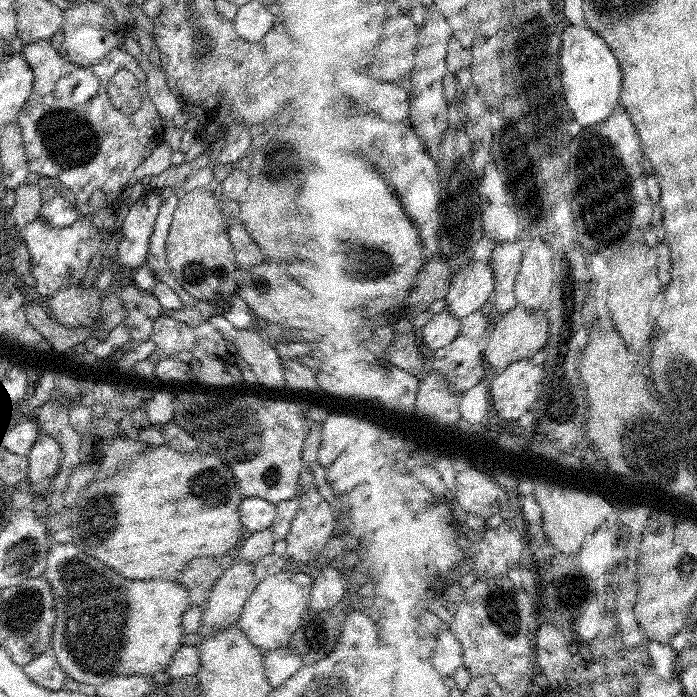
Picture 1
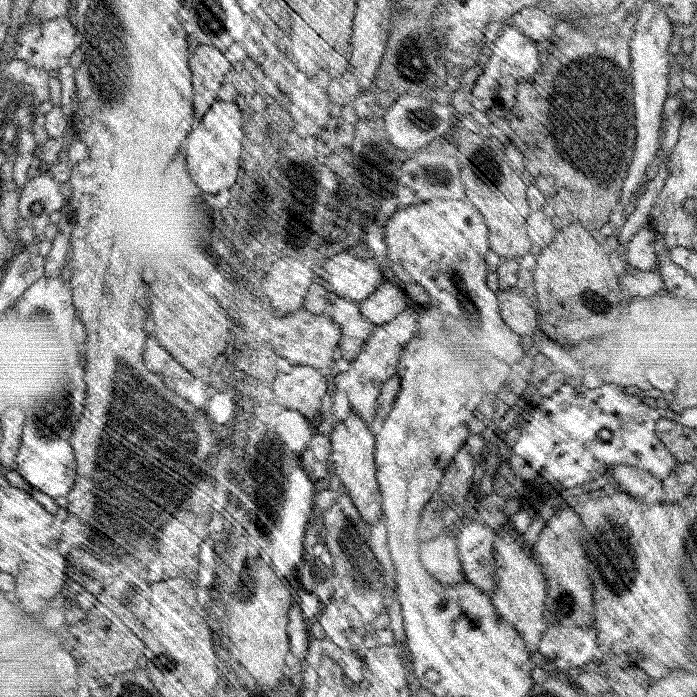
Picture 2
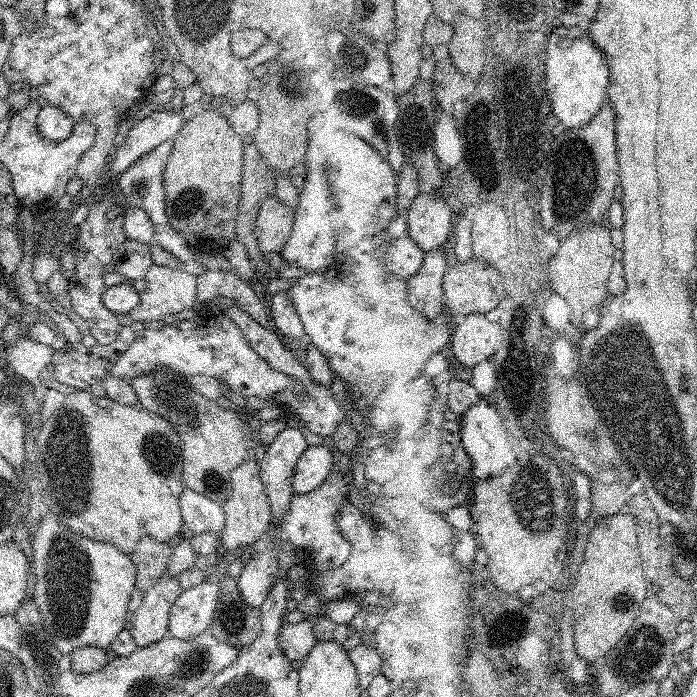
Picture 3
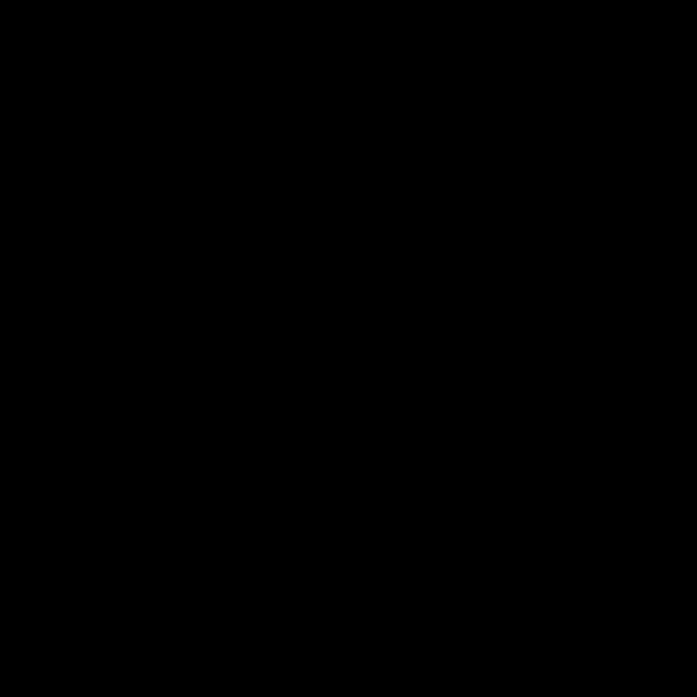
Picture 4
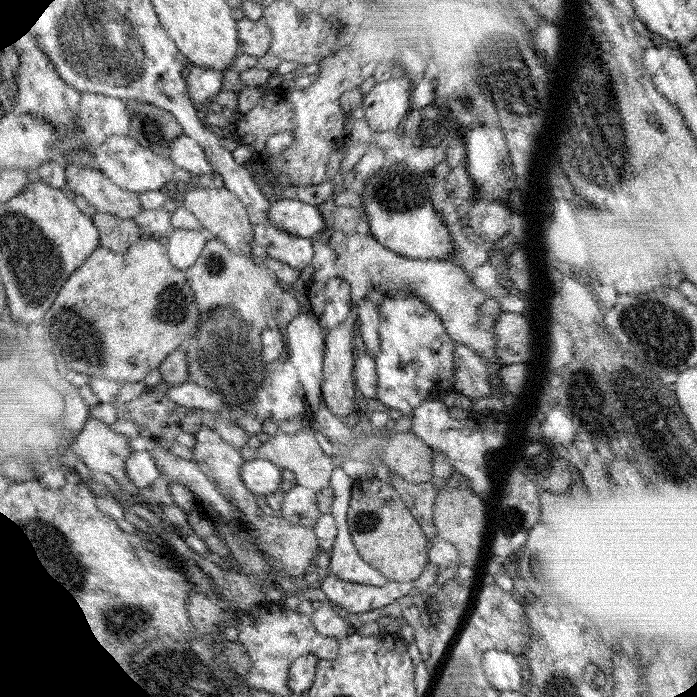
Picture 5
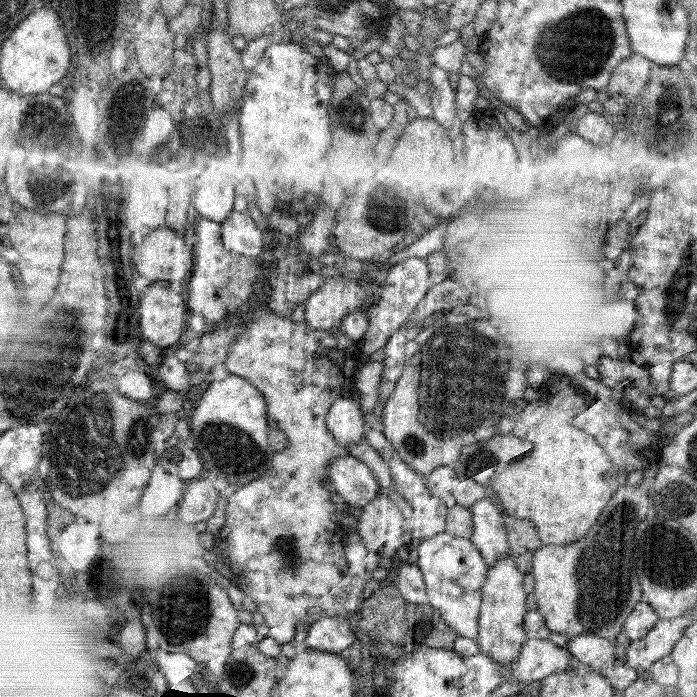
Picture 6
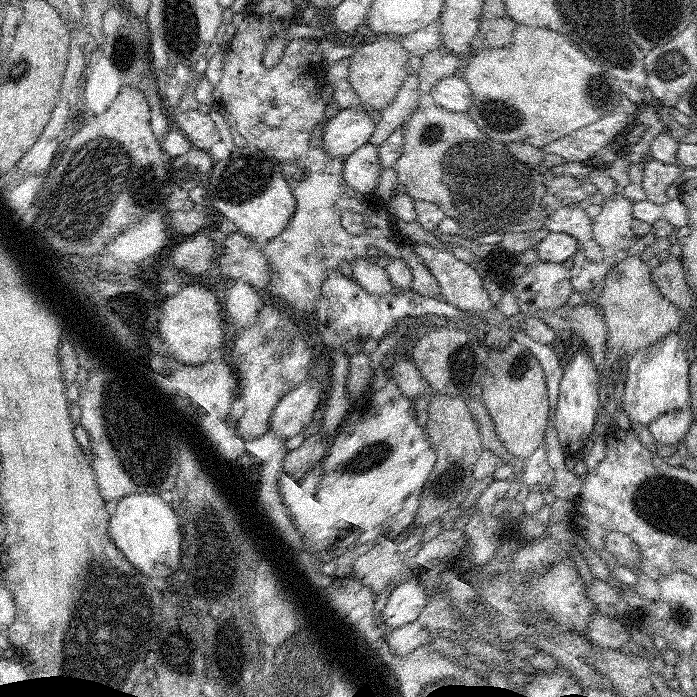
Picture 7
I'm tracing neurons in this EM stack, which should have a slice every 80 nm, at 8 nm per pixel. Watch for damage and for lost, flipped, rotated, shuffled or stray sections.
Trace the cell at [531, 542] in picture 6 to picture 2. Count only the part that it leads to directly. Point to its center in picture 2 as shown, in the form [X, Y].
[631, 685]

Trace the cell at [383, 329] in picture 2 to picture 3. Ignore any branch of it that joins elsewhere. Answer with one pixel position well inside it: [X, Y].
[411, 339]

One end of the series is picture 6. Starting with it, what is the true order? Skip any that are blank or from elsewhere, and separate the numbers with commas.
6, 7, 1, 5, 3, 2

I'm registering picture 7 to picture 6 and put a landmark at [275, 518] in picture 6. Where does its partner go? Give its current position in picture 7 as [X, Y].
[267, 109]

